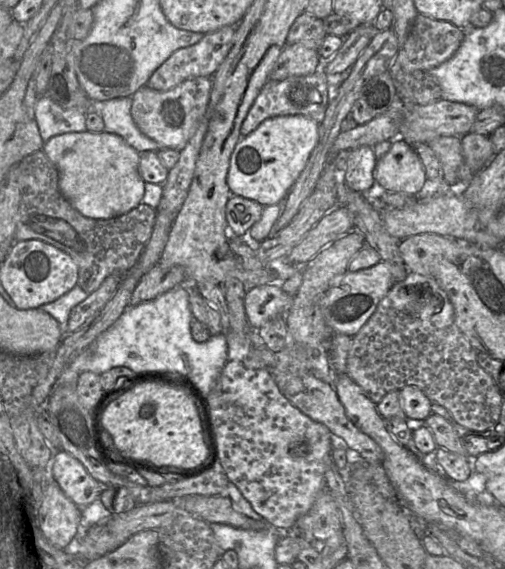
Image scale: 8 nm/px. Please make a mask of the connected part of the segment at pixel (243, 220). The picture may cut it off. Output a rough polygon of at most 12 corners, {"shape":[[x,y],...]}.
{"shape":[[232,195],[226,204],[231,235],[247,235],[263,207]]}

